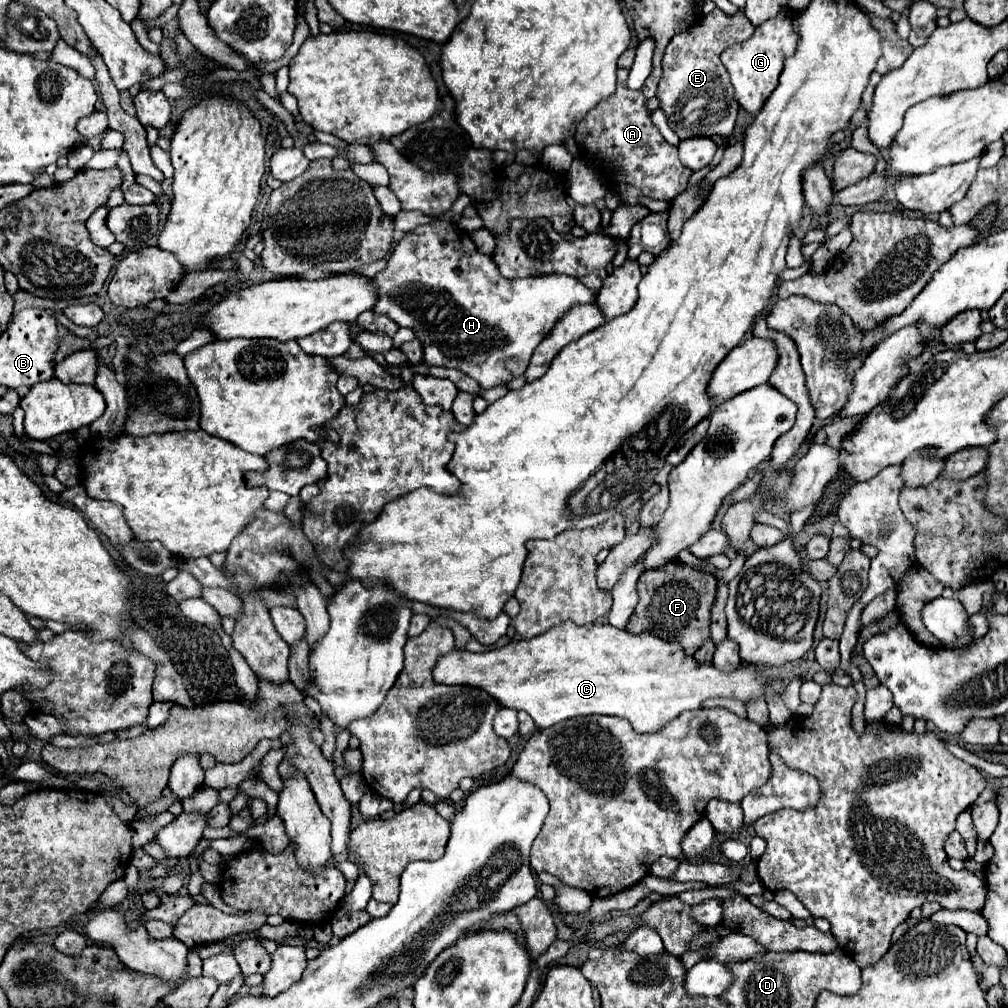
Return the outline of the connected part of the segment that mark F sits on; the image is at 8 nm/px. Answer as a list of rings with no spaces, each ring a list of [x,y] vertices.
[[[671,560],[657,570],[647,570],[637,582],[639,604],[627,622],[627,632],[651,632],[663,640],[677,640],[689,656],[709,638],[709,610],[715,602],[717,578],[695,570],[681,560]]]

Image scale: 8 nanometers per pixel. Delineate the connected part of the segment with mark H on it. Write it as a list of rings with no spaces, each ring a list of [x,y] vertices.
[[[443,220],[407,232],[387,260],[385,270],[379,272],[375,280],[381,284],[381,300],[377,300],[373,310],[389,314],[393,322],[415,332],[423,344],[423,366],[457,368],[475,378],[481,388],[507,384],[515,376],[521,376],[529,366],[533,350],[551,332],[563,312],[577,302],[585,304],[597,298],[597,292],[589,292],[589,288],[577,284],[571,276],[533,276],[525,280],[503,278],[493,258],[477,252],[465,230]]]

